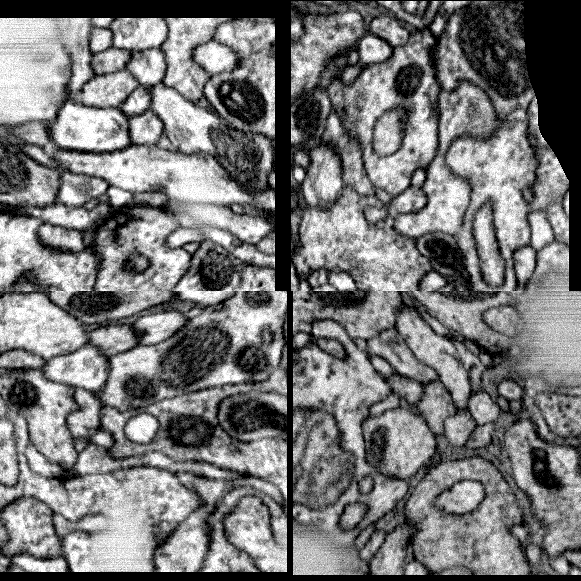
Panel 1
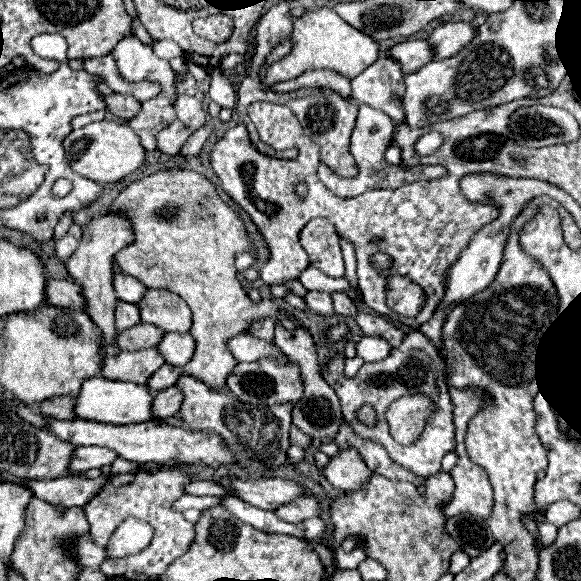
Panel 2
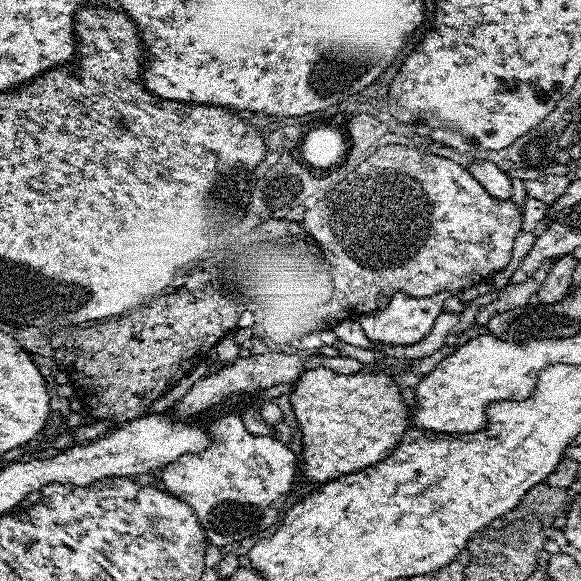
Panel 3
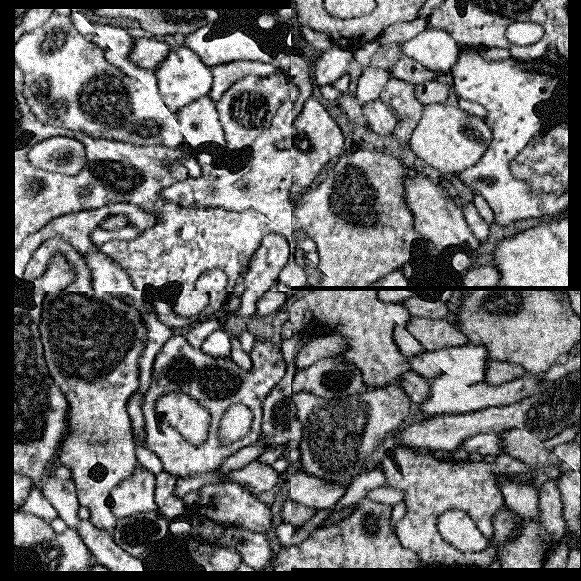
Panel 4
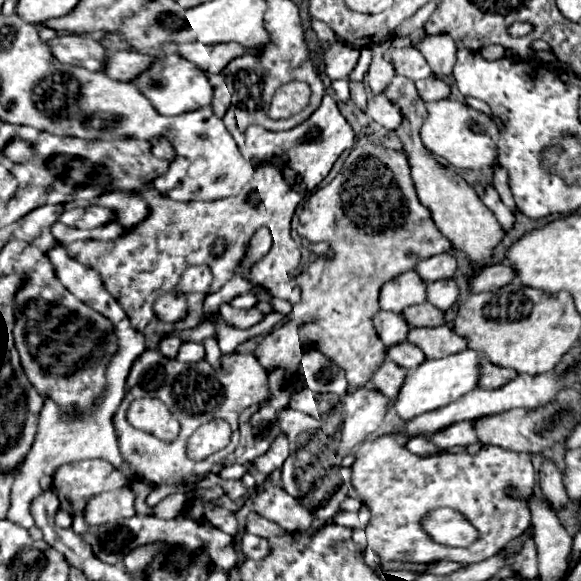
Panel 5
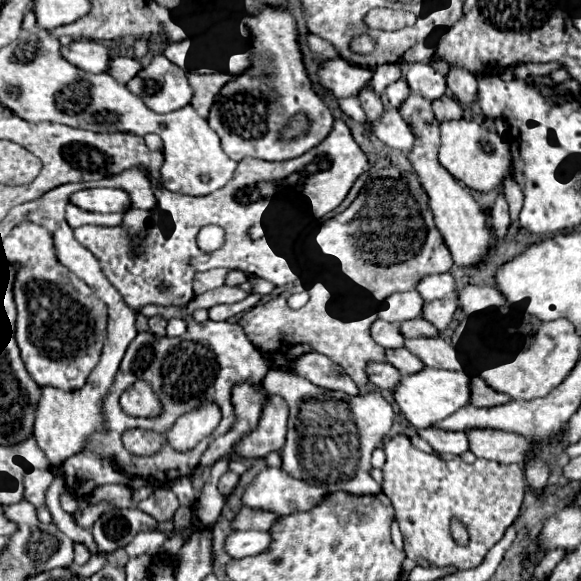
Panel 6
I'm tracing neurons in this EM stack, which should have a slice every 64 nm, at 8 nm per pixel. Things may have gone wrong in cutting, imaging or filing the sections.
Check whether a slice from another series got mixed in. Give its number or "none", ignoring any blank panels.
3

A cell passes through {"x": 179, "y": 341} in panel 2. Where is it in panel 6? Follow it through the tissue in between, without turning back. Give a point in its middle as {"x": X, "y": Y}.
{"x": 386, "y": 334}

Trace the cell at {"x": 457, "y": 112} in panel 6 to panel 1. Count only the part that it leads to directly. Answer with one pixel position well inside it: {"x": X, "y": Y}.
{"x": 407, "y": 389}

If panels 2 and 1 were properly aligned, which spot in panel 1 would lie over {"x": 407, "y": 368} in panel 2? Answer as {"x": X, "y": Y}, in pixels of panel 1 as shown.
{"x": 410, "y": 70}

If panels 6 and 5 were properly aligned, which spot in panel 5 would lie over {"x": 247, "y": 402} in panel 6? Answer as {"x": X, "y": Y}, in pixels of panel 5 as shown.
{"x": 254, "y": 431}

